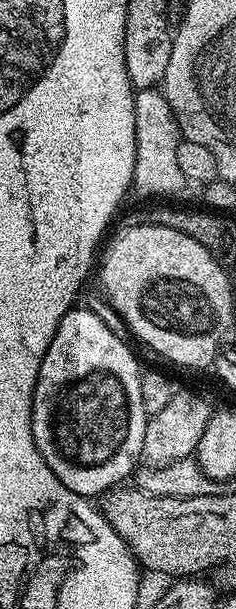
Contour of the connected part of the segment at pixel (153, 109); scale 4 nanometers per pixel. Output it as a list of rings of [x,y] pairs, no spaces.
[[[156,87],[137,90],[134,97],[134,114],[137,157],[133,171],[133,194],[140,197],[162,197],[180,192],[188,185],[188,180],[178,165],[178,149],[183,136],[165,94]]]

